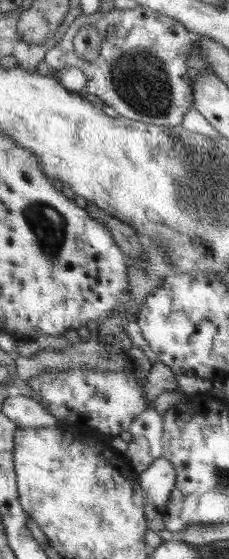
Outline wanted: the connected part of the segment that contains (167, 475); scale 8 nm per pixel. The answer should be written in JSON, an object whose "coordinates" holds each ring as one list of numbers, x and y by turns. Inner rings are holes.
{"coordinates":[[163,456,155,459,139,474,139,484,145,492,146,501,161,510,170,500,175,481,173,464]]}

